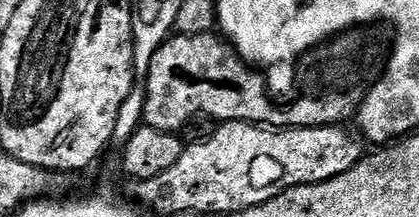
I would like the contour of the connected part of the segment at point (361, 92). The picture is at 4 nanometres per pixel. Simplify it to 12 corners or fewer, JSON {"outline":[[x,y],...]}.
{"outline":[[364,31],[295,62],[272,97],[223,36],[169,36],[143,124],[205,113],[273,129],[351,122],[382,76]]}

